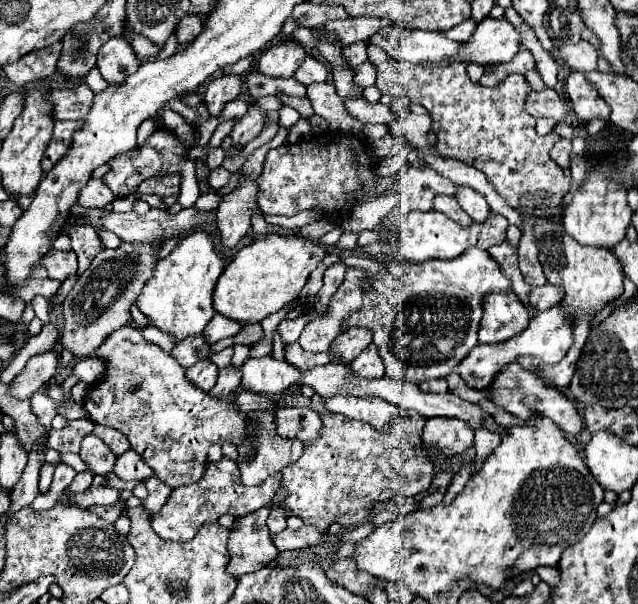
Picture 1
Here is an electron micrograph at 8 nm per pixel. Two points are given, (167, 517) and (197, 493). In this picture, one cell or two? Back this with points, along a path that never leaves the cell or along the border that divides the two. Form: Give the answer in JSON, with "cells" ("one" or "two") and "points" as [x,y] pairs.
{"cells":"one","points":[[188,510]]}

